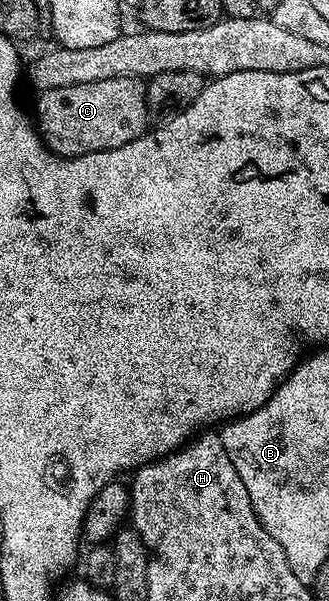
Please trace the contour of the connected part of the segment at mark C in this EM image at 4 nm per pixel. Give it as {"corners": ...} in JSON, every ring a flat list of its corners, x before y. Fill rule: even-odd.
{"corners":[[108,77,105,81,41,91,34,97,33,122,47,148,60,157,129,145,129,141,141,137,149,127,147,85,142,79]]}

